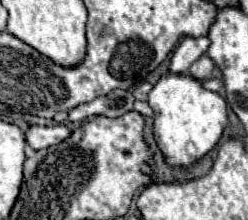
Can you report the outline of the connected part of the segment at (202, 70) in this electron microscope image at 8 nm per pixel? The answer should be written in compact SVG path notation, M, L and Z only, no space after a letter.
M203 55L201 59L197 59L193 65L191 65L191 69L189 69L189 75L191 77L195 77L197 81L203 81L203 79L209 79L209 75L211 75L211 71L213 71L213 61L207 57L207 55Z

